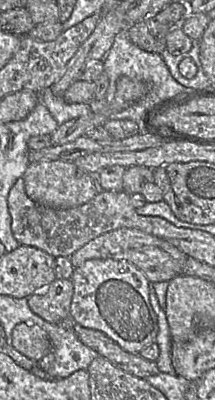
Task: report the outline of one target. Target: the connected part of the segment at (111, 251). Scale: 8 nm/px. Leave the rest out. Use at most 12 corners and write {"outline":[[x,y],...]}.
{"outline":[[122,227],[69,258],[125,260],[152,284],[183,275],[188,256],[161,238]]}

